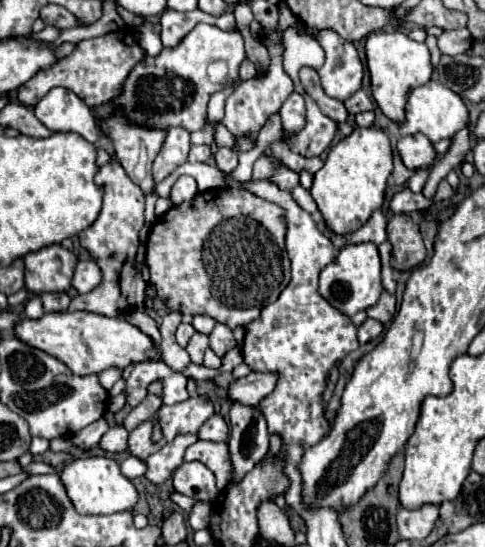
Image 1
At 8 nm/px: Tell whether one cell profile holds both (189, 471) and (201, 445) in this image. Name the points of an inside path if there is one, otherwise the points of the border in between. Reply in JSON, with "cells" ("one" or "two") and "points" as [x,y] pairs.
{"cells":"two","points":[[185,461],[200,461],[206,464],[216,475],[217,487],[221,491]]}

